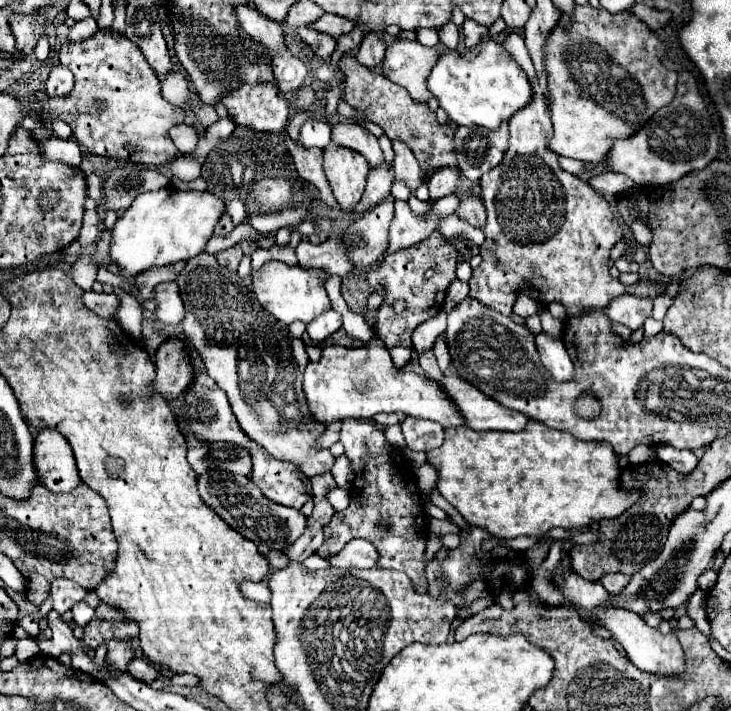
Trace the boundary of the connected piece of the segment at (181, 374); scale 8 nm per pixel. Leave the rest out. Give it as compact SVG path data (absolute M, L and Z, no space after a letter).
M175 338L167 340L157 348L155 366L157 374L151 382L151 388L165 400L179 396L191 382L191 364L187 348Z

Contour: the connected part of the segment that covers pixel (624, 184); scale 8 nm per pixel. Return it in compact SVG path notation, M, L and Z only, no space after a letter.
M603 172L599 176L589 178L589 186L593 186L597 192L611 194L611 196L637 188L637 184L631 178L625 178L623 174L615 174L615 172Z

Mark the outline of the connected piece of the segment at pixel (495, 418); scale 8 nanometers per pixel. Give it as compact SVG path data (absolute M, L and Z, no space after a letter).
M445 376L441 380L441 386L455 400L457 408L467 420L467 426L473 430L521 432L529 424L529 418L525 418L525 414L517 414L515 410L493 402L493 398L487 398L481 394L481 390L473 388L459 376Z

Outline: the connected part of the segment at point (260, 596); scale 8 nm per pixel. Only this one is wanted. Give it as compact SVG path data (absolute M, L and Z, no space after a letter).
M269 578L261 580L261 582L251 582L251 580L245 580L241 582L241 594L253 602L259 602L259 604L269 604L271 602L271 590L269 590Z

